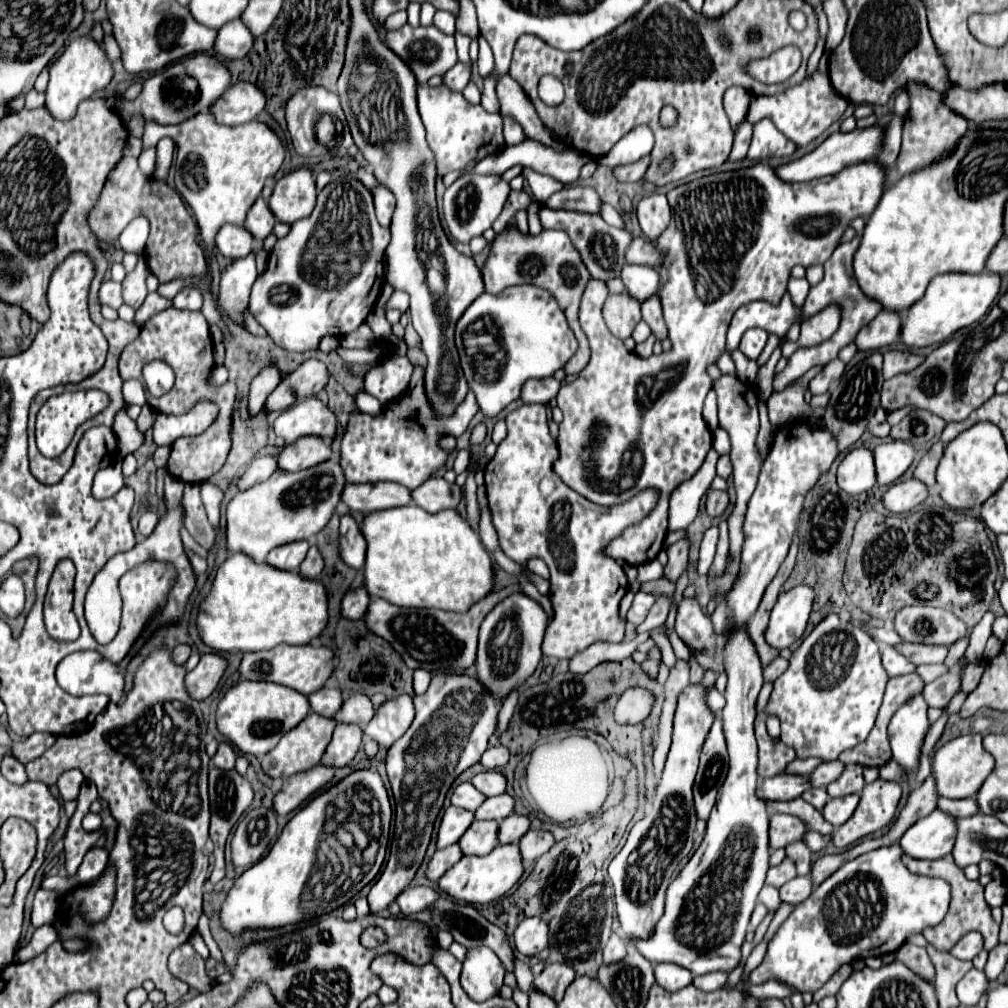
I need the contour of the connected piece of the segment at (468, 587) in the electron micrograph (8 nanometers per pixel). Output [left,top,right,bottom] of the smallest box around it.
[362,505,496,613]

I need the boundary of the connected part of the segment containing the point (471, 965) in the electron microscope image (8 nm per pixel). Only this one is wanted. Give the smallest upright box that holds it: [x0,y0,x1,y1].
[462,947,506,1003]

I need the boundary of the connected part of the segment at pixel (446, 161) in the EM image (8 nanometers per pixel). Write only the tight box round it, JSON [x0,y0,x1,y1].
[418,87,506,175]

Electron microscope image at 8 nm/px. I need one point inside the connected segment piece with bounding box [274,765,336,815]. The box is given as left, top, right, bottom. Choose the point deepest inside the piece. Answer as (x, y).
(295, 790)

